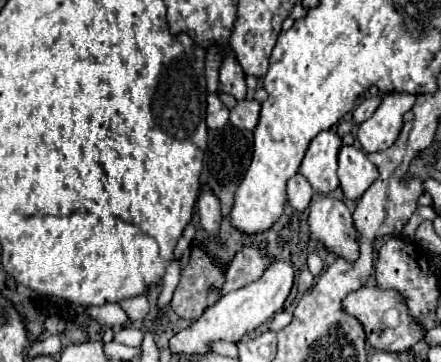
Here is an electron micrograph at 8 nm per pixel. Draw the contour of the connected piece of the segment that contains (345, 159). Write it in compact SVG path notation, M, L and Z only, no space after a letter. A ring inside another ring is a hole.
M342 145L338 151L338 179L348 199L360 199L364 189L376 181L376 165L372 165L362 149Z

